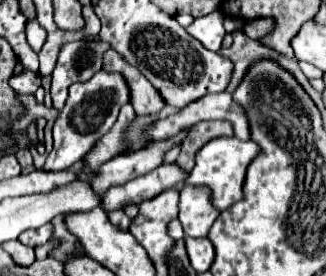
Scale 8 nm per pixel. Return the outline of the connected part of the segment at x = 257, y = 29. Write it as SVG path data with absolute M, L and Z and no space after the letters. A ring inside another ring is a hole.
M261 18L245 22L243 30L249 38L259 39L271 32L273 28L275 28L275 21L272 18Z

